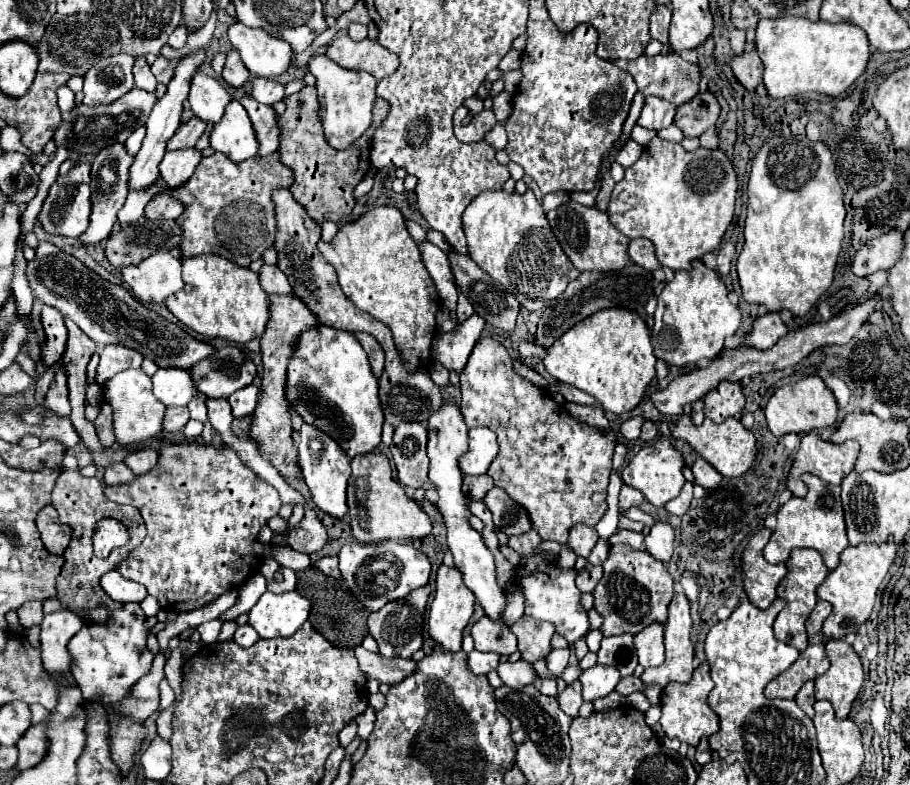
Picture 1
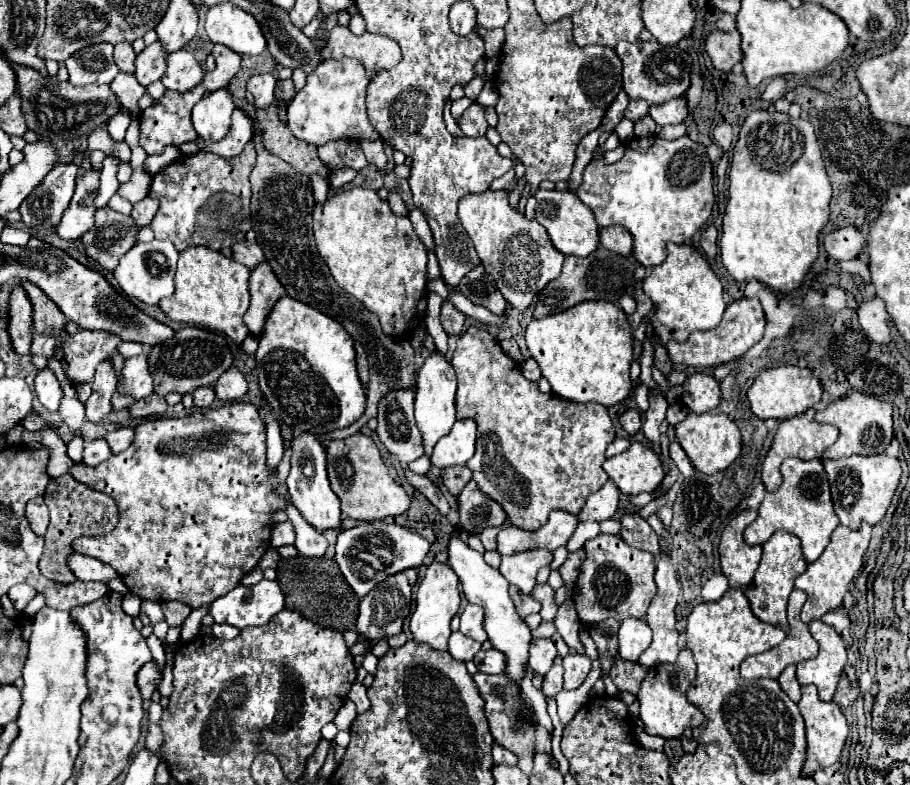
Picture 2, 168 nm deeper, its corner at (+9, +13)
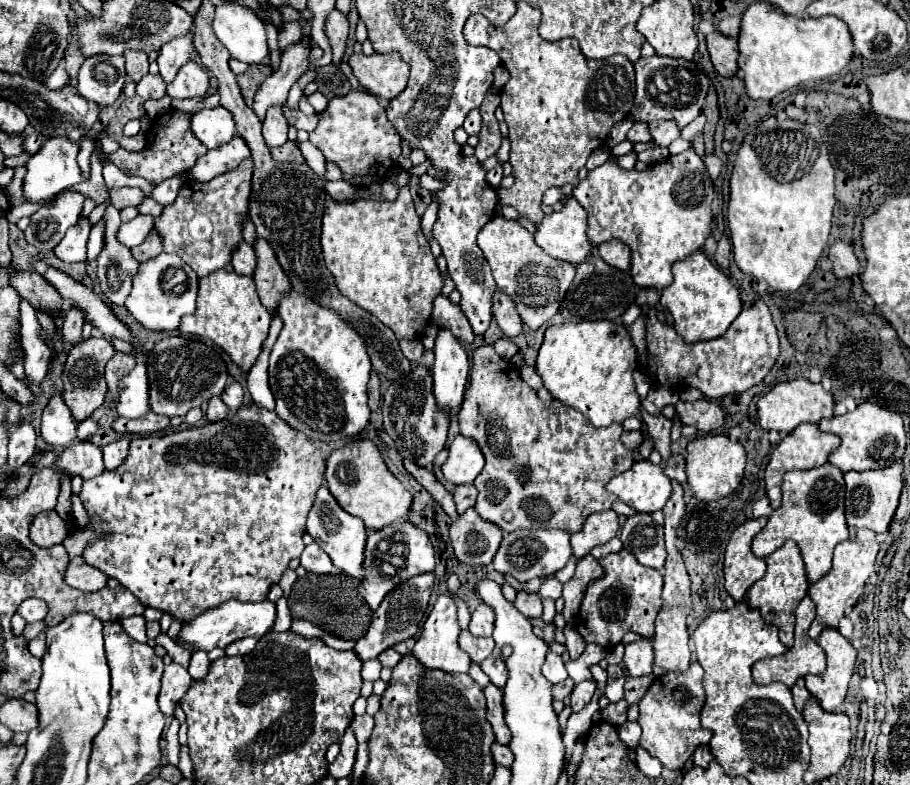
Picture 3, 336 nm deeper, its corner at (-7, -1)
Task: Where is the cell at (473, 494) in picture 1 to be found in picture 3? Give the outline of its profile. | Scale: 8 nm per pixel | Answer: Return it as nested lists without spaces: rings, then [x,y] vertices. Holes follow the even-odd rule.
[[[462,484],[462,486],[456,486],[452,494],[454,494],[454,502],[456,502],[458,514],[464,514],[476,502],[478,490],[476,490],[474,484]]]

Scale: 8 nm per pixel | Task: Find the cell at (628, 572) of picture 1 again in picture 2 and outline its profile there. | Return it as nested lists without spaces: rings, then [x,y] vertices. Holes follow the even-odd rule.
[[[598,534],[584,544],[584,550],[586,560],[580,566],[576,588],[572,594],[580,622],[584,626],[594,626],[606,618],[614,618],[618,622],[632,616],[644,618],[644,612],[652,596],[656,594],[656,584],[652,580],[656,572],[654,556],[624,544],[620,536],[612,534]]]

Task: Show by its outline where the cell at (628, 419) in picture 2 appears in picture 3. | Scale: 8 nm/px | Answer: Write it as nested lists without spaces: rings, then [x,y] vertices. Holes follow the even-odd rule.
[[[636,430],[636,432],[624,432],[624,434],[622,434],[622,442],[624,442],[624,446],[630,448],[630,450],[638,450],[642,438],[644,438],[644,432],[642,432],[642,430]]]

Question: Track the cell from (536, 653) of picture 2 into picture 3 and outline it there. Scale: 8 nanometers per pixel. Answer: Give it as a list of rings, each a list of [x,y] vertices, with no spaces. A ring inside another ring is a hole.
[[[550,652],[546,656],[546,662],[542,666],[542,674],[546,676],[546,680],[550,680],[552,684],[560,684],[568,678],[568,672],[566,672],[566,666],[564,666],[564,660],[560,654],[554,654]]]

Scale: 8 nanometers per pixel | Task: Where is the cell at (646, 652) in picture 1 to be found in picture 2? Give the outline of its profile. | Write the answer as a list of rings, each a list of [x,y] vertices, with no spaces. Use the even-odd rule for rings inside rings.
[[[628,618],[620,624],[618,630],[618,656],[628,662],[638,662],[650,640],[652,632],[642,618]]]

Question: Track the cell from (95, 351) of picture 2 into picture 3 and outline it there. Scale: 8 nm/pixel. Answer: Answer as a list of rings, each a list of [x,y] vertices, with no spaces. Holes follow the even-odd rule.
[[[88,338],[82,340],[78,346],[70,348],[68,358],[64,362],[64,402],[68,404],[68,408],[72,410],[72,416],[76,420],[86,420],[94,410],[98,410],[104,404],[104,396],[106,396],[106,380],[104,380],[104,368],[106,362],[112,358],[112,354],[116,354],[112,342],[108,338]]]

